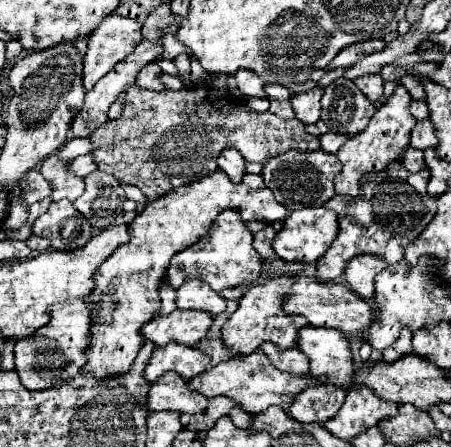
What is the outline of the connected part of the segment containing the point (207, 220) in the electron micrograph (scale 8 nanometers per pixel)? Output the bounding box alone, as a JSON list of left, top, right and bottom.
[83,170,289,382]

